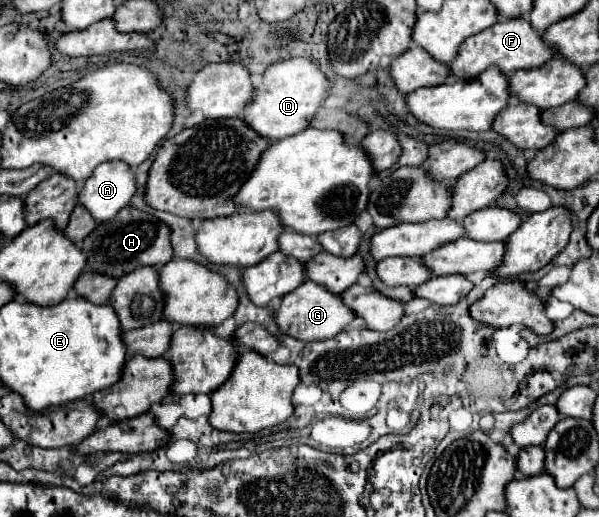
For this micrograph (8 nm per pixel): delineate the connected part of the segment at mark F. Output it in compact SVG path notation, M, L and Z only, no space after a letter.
M515 17L515 19L499 21L497 25L477 33L477 37L469 37L469 41L465 41L465 45L461 47L459 57L455 57L455 61L451 63L451 69L453 69L453 77L459 79L473 79L479 73L483 73L489 65L499 65L503 73L511 75L517 69L541 67L553 57L555 57L553 49L545 45L541 33L527 19Z

